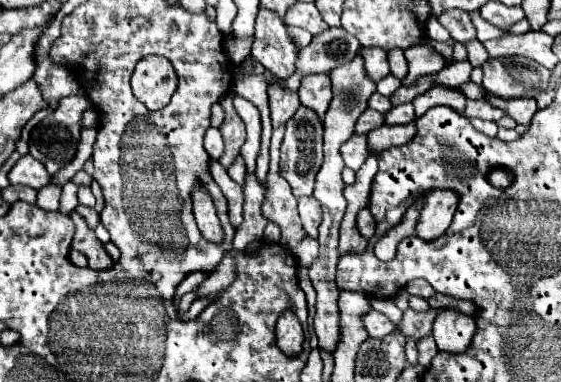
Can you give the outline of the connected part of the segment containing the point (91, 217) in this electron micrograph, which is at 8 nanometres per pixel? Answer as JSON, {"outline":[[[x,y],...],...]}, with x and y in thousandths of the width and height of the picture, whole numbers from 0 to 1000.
{"outline":[[[139,534],[134,550],[153,573],[159,597],[164,602],[168,602],[173,586],[178,581],[178,565],[173,560],[173,555],[169,555],[168,545],[159,545]]]}

